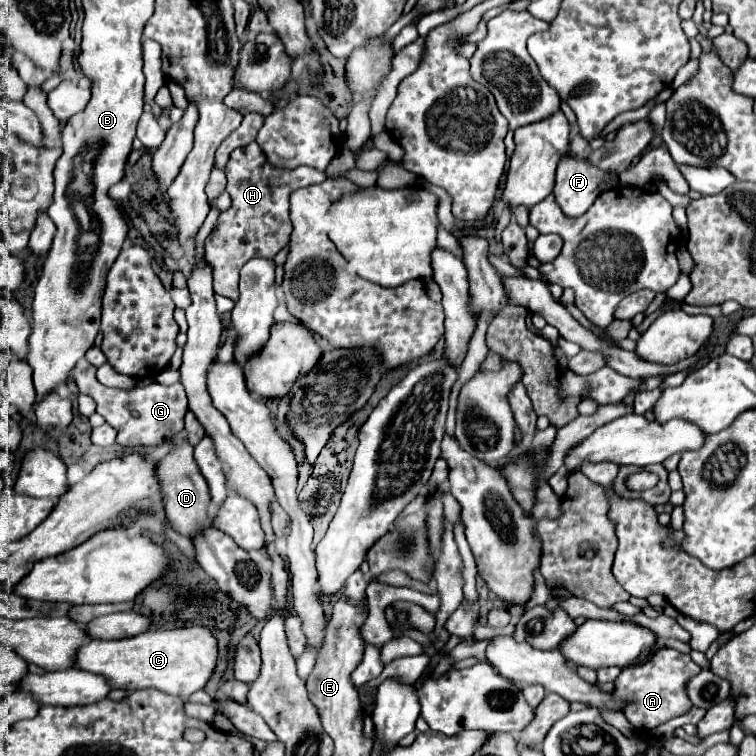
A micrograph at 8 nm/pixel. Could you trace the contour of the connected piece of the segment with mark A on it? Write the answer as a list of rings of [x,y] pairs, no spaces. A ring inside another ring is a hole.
[[[664,647],[664,649],[654,651],[644,663],[624,667],[620,677],[614,681],[612,695],[618,701],[628,701],[628,705],[624,705],[622,713],[626,715],[626,719],[634,725],[634,729],[638,733],[650,731],[674,717],[684,715],[692,707],[692,701],[688,701],[688,693],[684,691],[684,685],[700,671],[702,671],[702,667],[696,665],[690,659],[690,655]]]

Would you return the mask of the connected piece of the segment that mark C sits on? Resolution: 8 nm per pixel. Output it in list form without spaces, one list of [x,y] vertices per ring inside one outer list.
[[[176,627],[176,629],[150,629],[136,637],[102,641],[90,639],[76,651],[76,665],[90,673],[102,673],[110,679],[112,689],[136,691],[136,689],[158,689],[176,697],[188,697],[202,689],[212,675],[216,665],[218,647],[216,639],[204,627]]]

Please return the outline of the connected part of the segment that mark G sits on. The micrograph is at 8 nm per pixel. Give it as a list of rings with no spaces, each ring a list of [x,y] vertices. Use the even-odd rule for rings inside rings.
[[[80,359],[76,363],[76,369],[72,369],[72,379],[78,385],[78,391],[84,395],[90,395],[96,401],[96,413],[100,413],[108,425],[112,425],[118,431],[116,443],[124,447],[134,447],[134,445],[160,445],[164,439],[174,437],[178,431],[184,429],[184,415],[188,411],[186,405],[186,393],[182,383],[174,385],[160,385],[160,383],[150,383],[144,387],[134,387],[130,391],[122,389],[112,389],[104,387],[96,379],[96,367],[88,363],[86,359]],[[132,411],[138,412],[138,417],[132,417]]]

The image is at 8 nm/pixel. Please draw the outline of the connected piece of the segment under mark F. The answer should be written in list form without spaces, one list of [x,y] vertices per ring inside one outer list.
[[[566,153],[556,169],[556,203],[568,217],[580,217],[602,193],[604,183],[618,179],[616,173],[604,173],[586,159]]]

